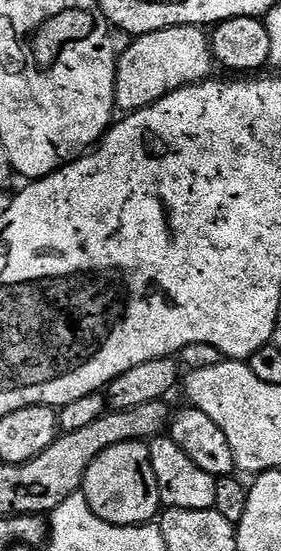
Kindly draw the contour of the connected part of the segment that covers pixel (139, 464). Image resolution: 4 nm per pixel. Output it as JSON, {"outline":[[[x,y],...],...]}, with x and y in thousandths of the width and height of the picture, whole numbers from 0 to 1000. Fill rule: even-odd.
{"outline":[[[452,800],[381,811],[381,819],[324,840],[295,893],[324,927],[399,953],[523,953],[580,924],[566,877],[552,877],[552,855],[537,849],[530,811],[509,800]]]}

